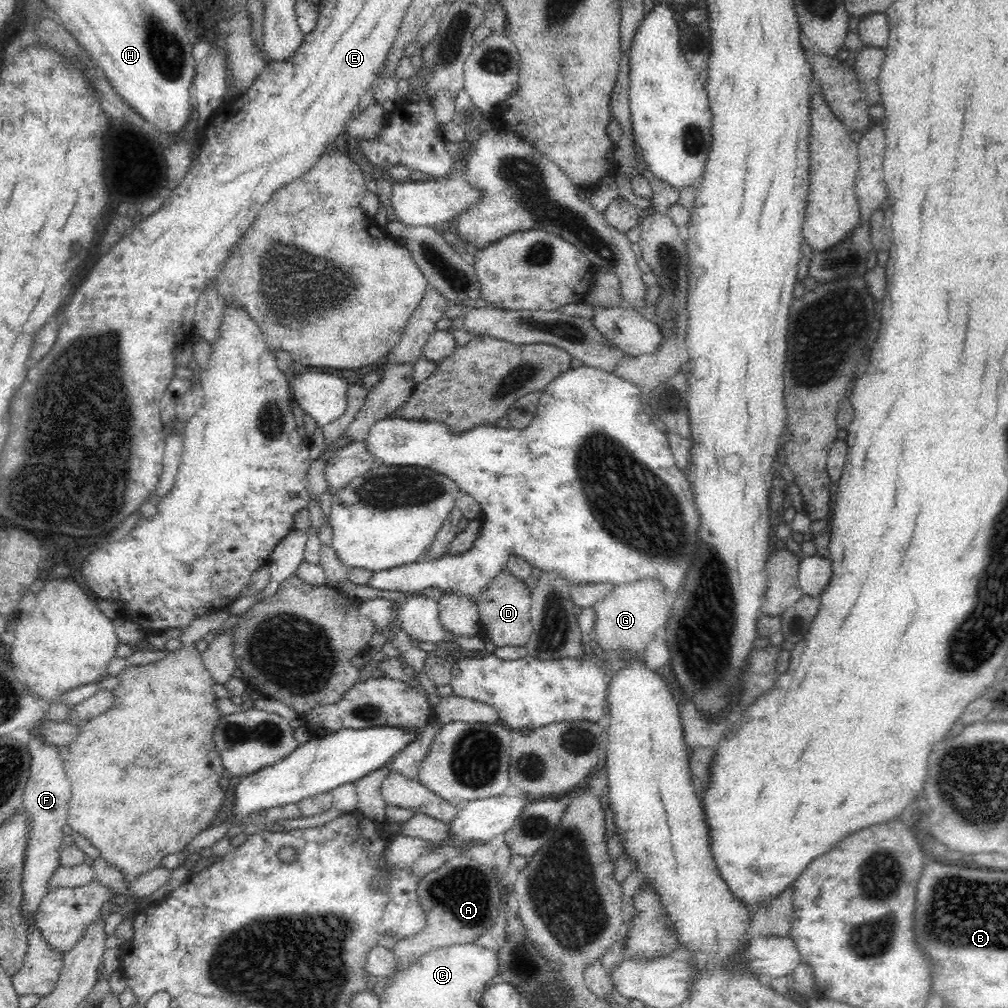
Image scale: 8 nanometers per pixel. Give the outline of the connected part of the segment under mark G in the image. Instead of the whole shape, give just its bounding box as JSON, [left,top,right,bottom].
[591,579,668,654]

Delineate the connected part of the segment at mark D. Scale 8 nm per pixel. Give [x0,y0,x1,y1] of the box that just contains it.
[477,570,533,646]

